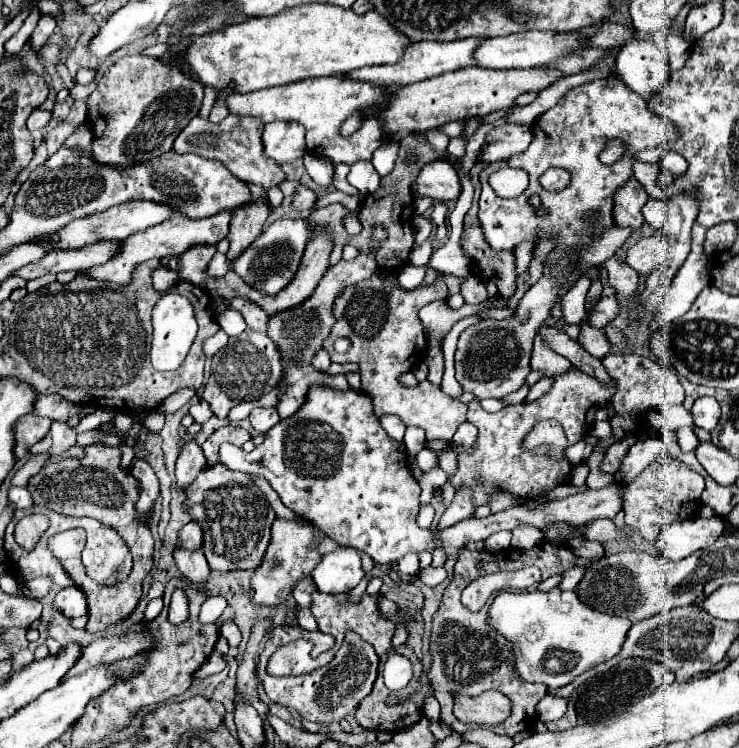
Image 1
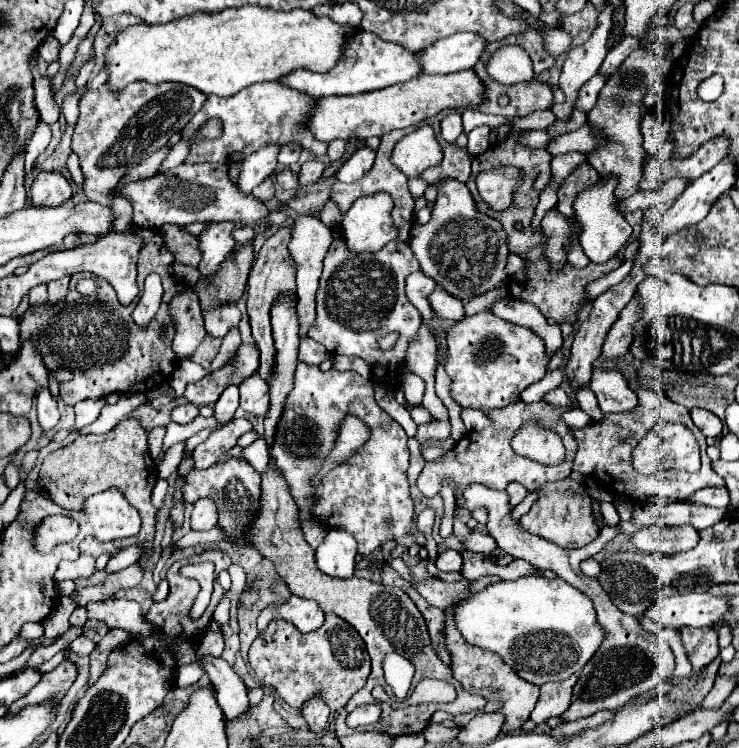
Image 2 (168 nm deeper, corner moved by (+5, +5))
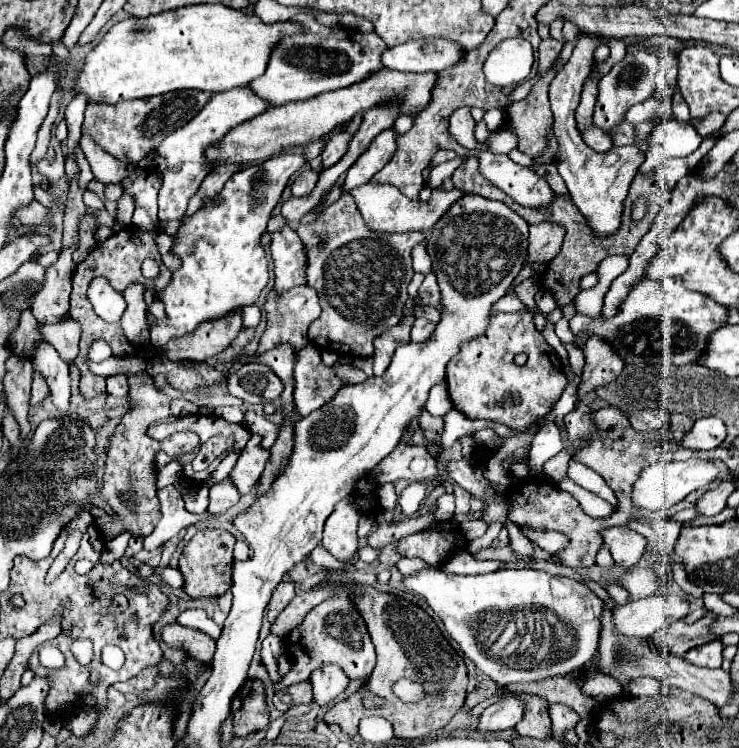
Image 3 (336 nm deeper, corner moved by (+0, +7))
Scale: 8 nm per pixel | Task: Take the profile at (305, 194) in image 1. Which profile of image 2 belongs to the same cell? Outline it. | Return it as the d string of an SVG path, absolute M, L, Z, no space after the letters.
M309 160L309 162L305 162L305 164L301 166L301 172L299 172L299 184L301 184L301 186L313 184L315 180L321 178L323 170L325 170L325 164L323 164L321 160Z

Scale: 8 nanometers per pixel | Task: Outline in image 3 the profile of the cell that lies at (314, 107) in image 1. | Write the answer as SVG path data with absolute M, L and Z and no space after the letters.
M250 86L228 90L222 94L214 94L212 100L200 110L200 114L194 120L190 120L186 126L166 136L166 140L156 148L158 158L150 166L154 172L162 174L162 180L164 180L158 192L158 220L160 222L184 218L188 200L198 192L202 180L208 176L208 162L206 162L208 146L220 142L220 138L224 138L234 126L256 118L268 108L272 106L266 100L258 98L250 90Z

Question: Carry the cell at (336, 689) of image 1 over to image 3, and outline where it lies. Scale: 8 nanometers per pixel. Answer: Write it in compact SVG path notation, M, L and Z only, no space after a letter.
M338 592L320 606L316 606L300 626L296 626L284 640L286 654L290 654L292 668L290 672L274 686L276 692L284 690L292 684L304 682L310 678L312 670L322 666L322 664L340 664L340 668L346 672L350 680L358 682L358 694L362 694L362 706L366 708L382 708L382 698L376 694L370 694L366 690L366 682L370 680L370 672L376 666L376 654L374 654L374 644L370 640L370 634L366 630L364 620L360 618L358 610L352 606L350 598L346 592Z

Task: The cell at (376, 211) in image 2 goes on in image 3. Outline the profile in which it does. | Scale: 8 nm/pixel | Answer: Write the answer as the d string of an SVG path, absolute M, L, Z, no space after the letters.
M362 184L358 188L354 188L352 192L352 198L358 206L358 212L362 214L366 226L370 226L370 230L374 232L388 232L388 234L402 234L402 232L414 232L414 230L430 230L442 214L446 214L446 210L458 200L464 196L462 190L450 190L450 192L444 192L444 190L434 190L434 196L430 198L428 204L424 202L418 202L418 200L408 200L406 196L400 194L400 190L396 186L390 186L390 184Z

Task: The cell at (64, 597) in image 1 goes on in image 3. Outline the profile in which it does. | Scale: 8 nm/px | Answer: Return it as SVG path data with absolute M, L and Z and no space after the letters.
M172 622L172 624L162 626L160 636L170 648L184 652L188 658L194 658L196 662L204 662L206 666L210 666L214 660L216 642L200 630Z

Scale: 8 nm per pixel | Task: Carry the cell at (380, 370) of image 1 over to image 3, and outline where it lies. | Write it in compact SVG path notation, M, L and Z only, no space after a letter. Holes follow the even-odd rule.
M342 194L340 200L328 206L312 224L300 224L296 232L308 250L308 286L316 288L322 298L322 314L310 324L308 340L322 350L342 356L372 356L372 340L386 328L396 326L402 318L408 300L406 288L414 274L410 252L416 244L424 242L426 236L422 232L370 232L350 194ZM318 238L326 238L328 246L322 252L312 254L312 244L316 244Z

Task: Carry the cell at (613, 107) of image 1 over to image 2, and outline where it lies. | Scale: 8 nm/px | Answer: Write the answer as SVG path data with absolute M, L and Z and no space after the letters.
M497 168L491 172L481 172L477 176L479 194L489 206L495 210L505 210L511 200L515 186L519 186L519 170L517 168Z

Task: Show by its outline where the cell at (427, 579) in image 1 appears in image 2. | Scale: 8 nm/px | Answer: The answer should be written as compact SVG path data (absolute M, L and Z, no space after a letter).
M445 550L441 552L441 556L437 558L435 566L443 572L461 572L461 566L463 566L463 558L461 558L461 552L457 550Z

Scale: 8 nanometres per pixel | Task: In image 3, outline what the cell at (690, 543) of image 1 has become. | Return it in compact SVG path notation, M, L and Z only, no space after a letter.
M618 526L618 528L606 528L602 532L604 536L604 544L610 548L612 558L616 564L628 568L634 566L636 560L642 558L644 548L646 548L646 538L626 526Z

